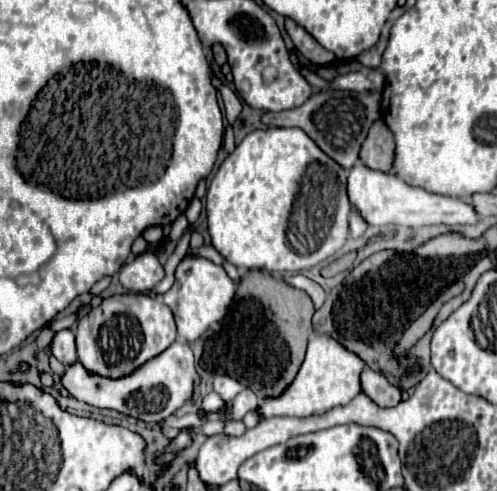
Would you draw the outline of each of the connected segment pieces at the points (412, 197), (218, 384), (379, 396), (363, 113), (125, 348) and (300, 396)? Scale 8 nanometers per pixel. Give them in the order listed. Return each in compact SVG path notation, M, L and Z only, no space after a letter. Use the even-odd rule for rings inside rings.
M357 163L349 173L349 201L355 211L369 223L369 225L431 225L431 223L445 223L445 225L465 225L475 223L477 213L475 209L457 197L443 197L437 193L427 193L425 189L415 189L405 181L399 181L393 175L379 173L375 169L367 169L367 165Z
M219 375L219 377L215 377L215 381L213 381L213 389L215 389L215 393L219 393L219 395L223 397L223 401L233 401L235 395L237 395L243 387L241 387L239 381L235 381L235 379L227 377L227 375Z
M365 369L361 375L361 385L363 385L363 393L367 393L371 397L371 401L379 401L379 405L389 407L399 403L401 393L395 385L391 385L389 381L385 381L385 377L381 373L375 373L371 369ZM385 401L385 403L381 403ZM393 401L393 403L387 403Z
M329 89L319 91L309 97L301 107L265 113L263 123L275 127L299 127L303 129L333 161L337 161L343 169L351 169L359 161L359 149L367 139L371 125L381 117L381 93L357 93L357 91L341 91Z
M125 293L125 295L113 295L101 301L99 307L91 309L77 321L75 329L75 341L77 341L77 355L83 367L91 373L99 373L105 377L123 377L143 365L147 359L159 355L165 351L173 341L177 339L177 327L173 321L171 309L151 295L139 295L139 293Z
M313 333L309 337L305 361L293 383L279 397L265 397L257 405L255 413L261 421L267 417L317 417L319 413L327 413L327 409L347 405L355 395L361 393L359 373L363 367L365 363L341 347L335 339Z

